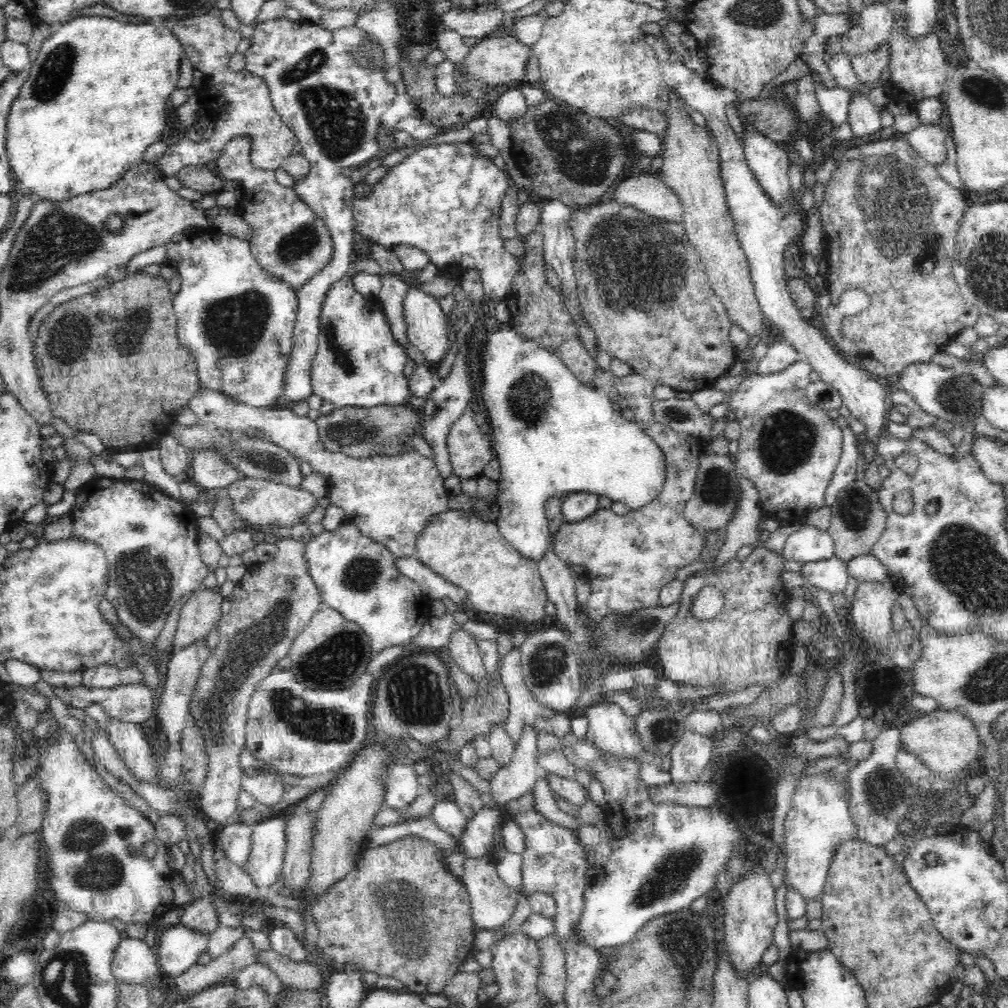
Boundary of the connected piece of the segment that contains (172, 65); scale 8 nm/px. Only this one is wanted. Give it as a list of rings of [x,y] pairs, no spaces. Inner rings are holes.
[[[84,16],[74,17],[67,23],[56,27],[53,33],[44,40],[39,53],[32,66],[29,68],[28,78],[22,84],[17,97],[13,99],[9,107],[10,116],[6,116],[5,123],[5,154],[8,157],[9,168],[14,172],[16,178],[16,190],[24,198],[36,198],[34,192],[38,192],[38,201],[52,201],[58,204],[60,201],[70,200],[72,197],[104,190],[119,181],[127,170],[136,163],[142,161],[145,148],[161,140],[162,132],[168,124],[166,106],[170,92],[176,89],[180,79],[180,64],[185,50],[178,37],[172,33],[170,24],[167,23],[125,23],[106,16]]]

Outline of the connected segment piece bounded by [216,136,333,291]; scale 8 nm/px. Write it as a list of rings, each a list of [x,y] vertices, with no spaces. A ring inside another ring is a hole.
[[[238,136],[232,138],[224,146],[224,150],[220,152],[220,156],[216,158],[216,173],[226,180],[242,181],[242,196],[236,205],[237,213],[251,228],[249,245],[251,253],[255,256],[256,262],[263,267],[264,270],[270,271],[277,278],[284,279],[297,291],[300,286],[304,286],[304,282],[312,278],[317,271],[328,266],[328,262],[332,260],[333,242],[330,231],[327,226],[319,220],[316,212],[311,210],[303,199],[298,197],[298,193],[293,187],[284,186],[279,183],[275,177],[274,170],[256,170],[249,158],[251,151],[251,138],[249,136]]]

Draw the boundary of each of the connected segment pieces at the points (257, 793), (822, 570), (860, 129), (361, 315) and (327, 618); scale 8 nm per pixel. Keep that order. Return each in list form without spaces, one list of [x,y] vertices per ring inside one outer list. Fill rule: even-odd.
[[[275,771],[258,772],[254,776],[243,773],[241,790],[252,794],[260,804],[276,806],[282,800],[284,787],[288,786]]]
[[[836,557],[803,565],[801,574],[807,586],[826,590],[831,595],[844,592],[848,584],[847,564]]]
[[[853,94],[848,107],[847,120],[853,136],[870,136],[874,132],[883,130],[880,125],[880,111],[866,96]]]
[[[348,275],[332,284],[327,296],[324,297],[317,339],[318,348],[311,364],[312,394],[332,402],[334,409],[344,406],[399,406],[408,403],[408,378],[404,376],[408,356],[404,348],[396,342],[391,324],[378,298],[362,297],[355,290],[352,278]]]
[[[321,606],[308,621],[304,630],[297,634],[292,646],[290,647],[287,656],[291,660],[291,669],[297,679],[305,687],[310,687],[315,690],[342,690],[349,688],[351,684],[356,682],[356,679],[365,672],[368,662],[374,655],[371,649],[371,640],[368,634],[360,628],[355,622],[350,622],[344,618],[338,610]]]

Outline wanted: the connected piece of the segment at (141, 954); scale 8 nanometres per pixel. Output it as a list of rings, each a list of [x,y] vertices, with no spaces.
[[[124,938],[116,946],[113,955],[112,971],[117,982],[152,984],[158,976],[158,945],[154,947],[145,944],[144,940]]]

